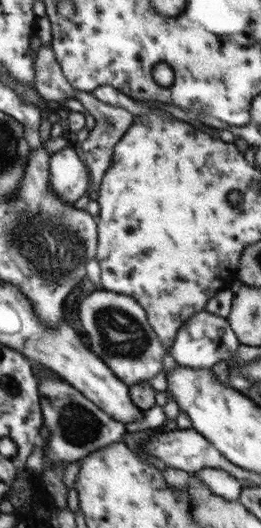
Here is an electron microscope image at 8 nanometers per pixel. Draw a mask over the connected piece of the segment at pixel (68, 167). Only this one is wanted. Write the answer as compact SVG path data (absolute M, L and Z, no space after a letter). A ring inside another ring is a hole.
M65 147L51 155L52 189L69 204L88 191L88 169L72 148Z

